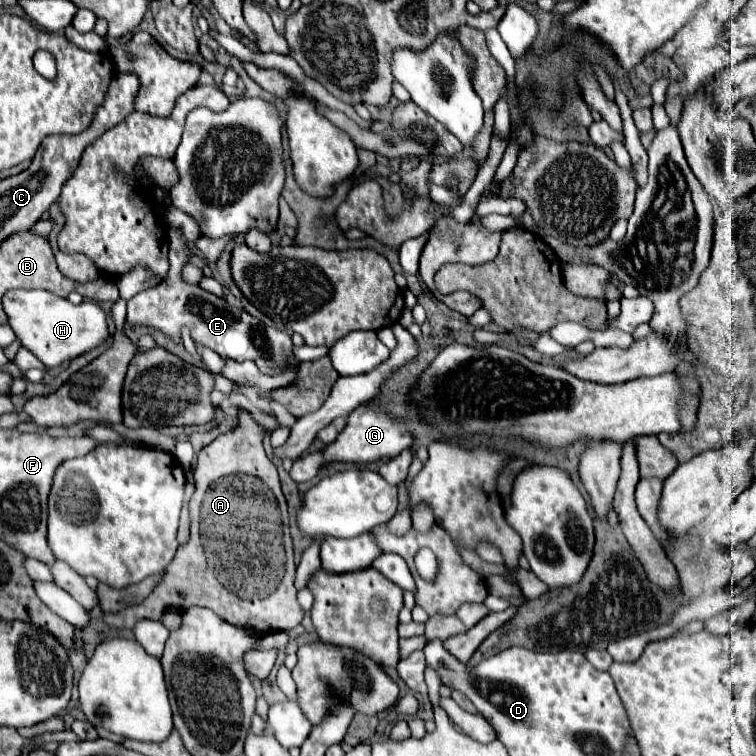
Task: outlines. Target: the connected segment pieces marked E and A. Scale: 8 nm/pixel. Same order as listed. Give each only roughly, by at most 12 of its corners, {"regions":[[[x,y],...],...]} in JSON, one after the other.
{"regions":[[[169,231],[169,279],[127,301],[153,327],[265,375],[289,371],[289,333],[263,325],[181,271],[193,251]],[[247,413],[199,451],[191,539],[135,607],[253,637],[297,601],[287,503]]]}

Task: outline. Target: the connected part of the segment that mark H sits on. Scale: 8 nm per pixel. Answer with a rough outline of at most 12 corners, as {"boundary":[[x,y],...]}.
{"boundary":[[11,289],[3,311],[45,367],[109,339],[93,301]]}

